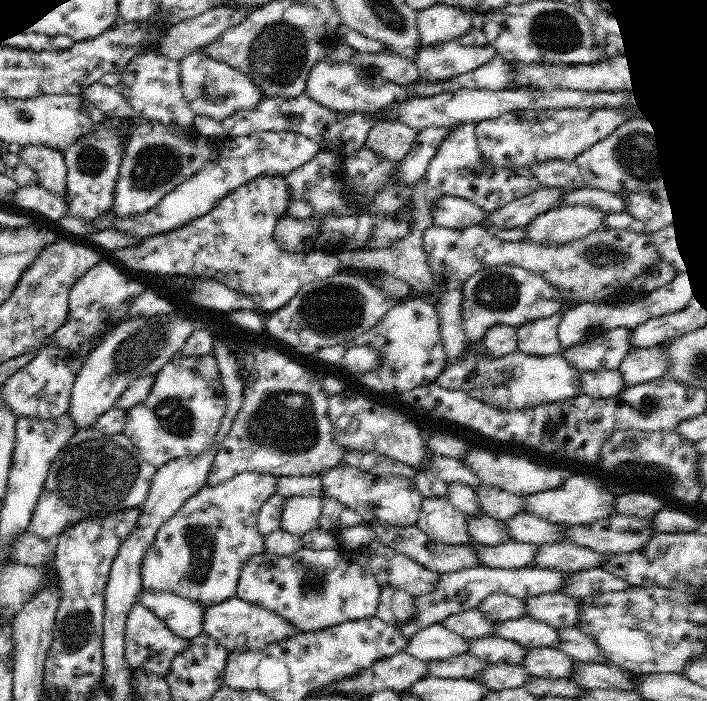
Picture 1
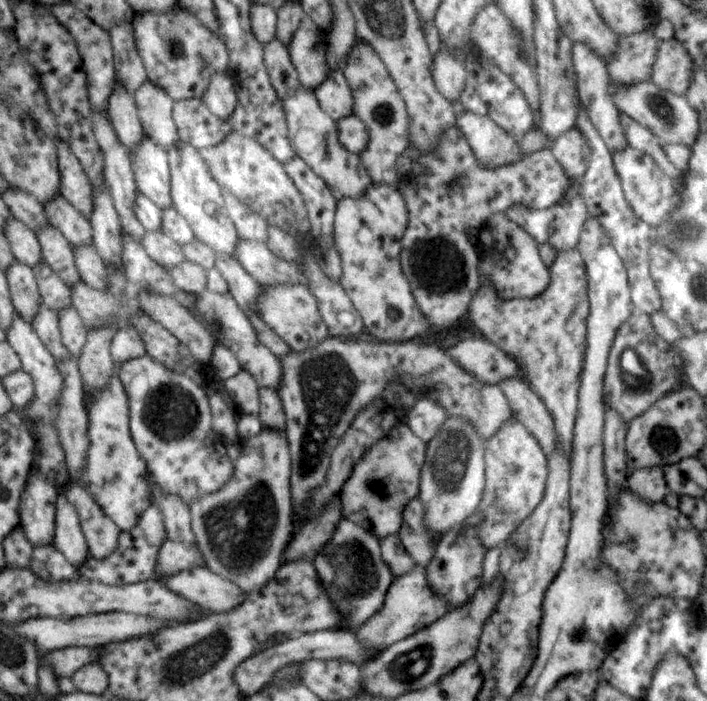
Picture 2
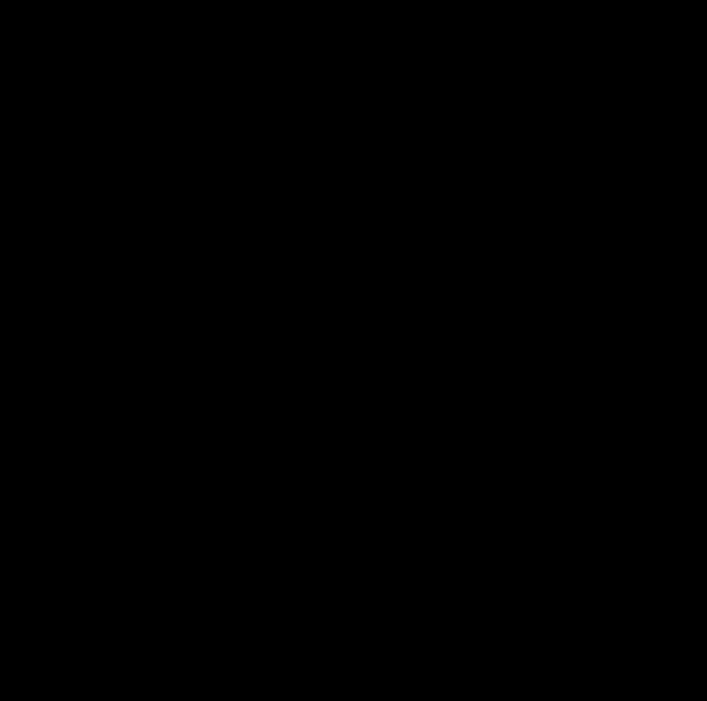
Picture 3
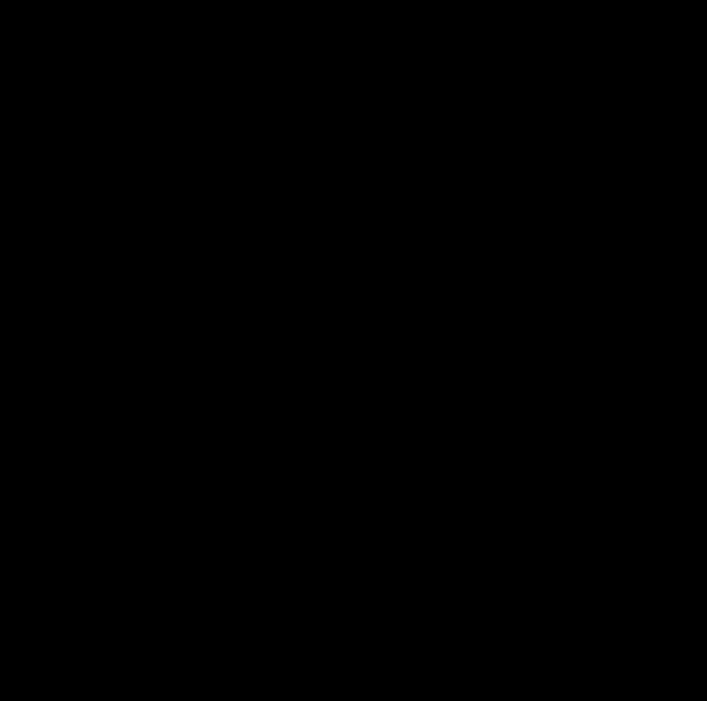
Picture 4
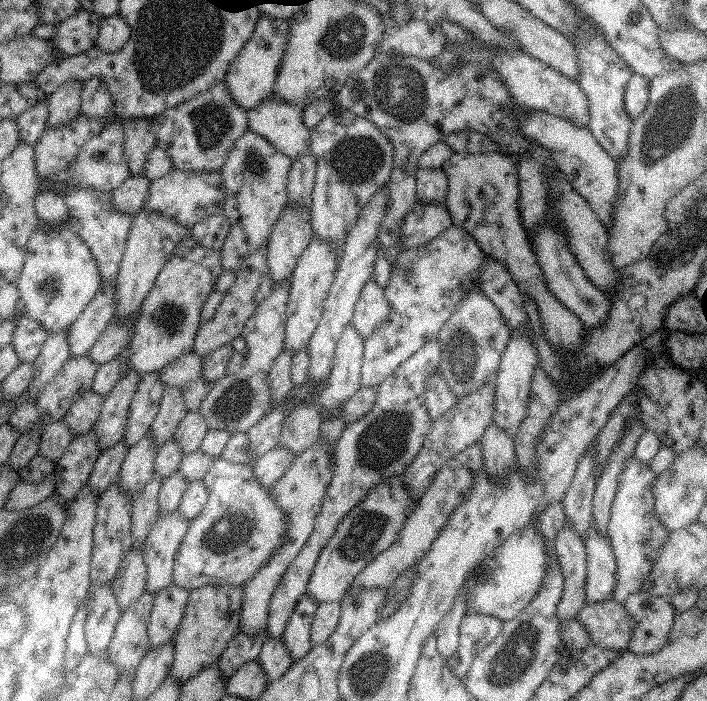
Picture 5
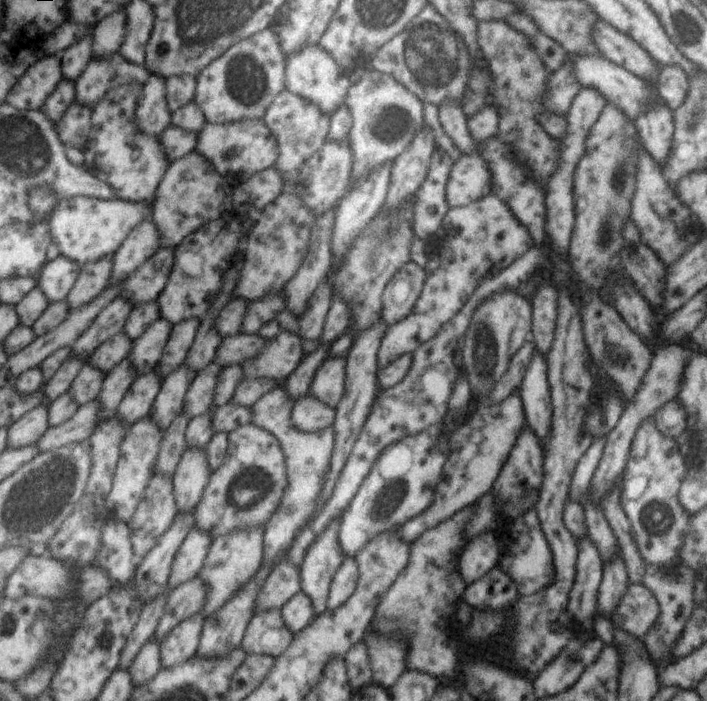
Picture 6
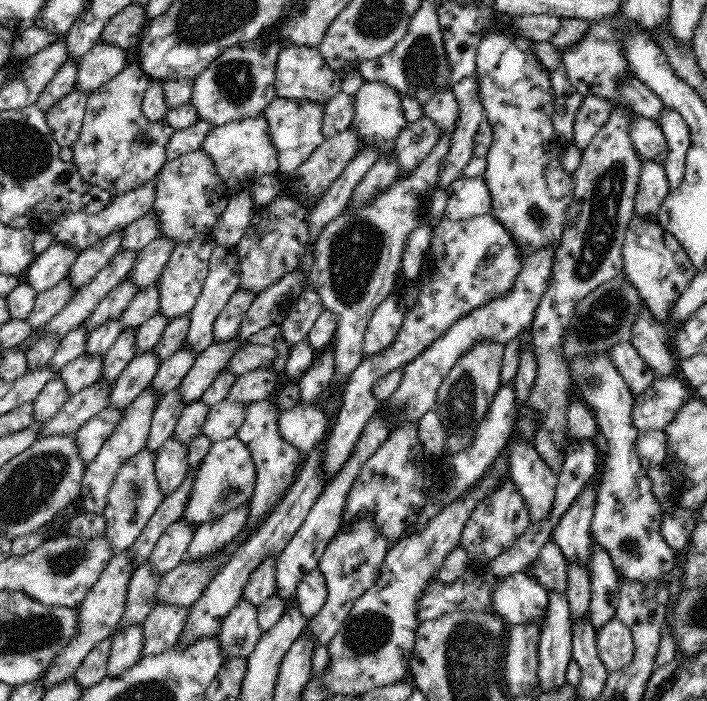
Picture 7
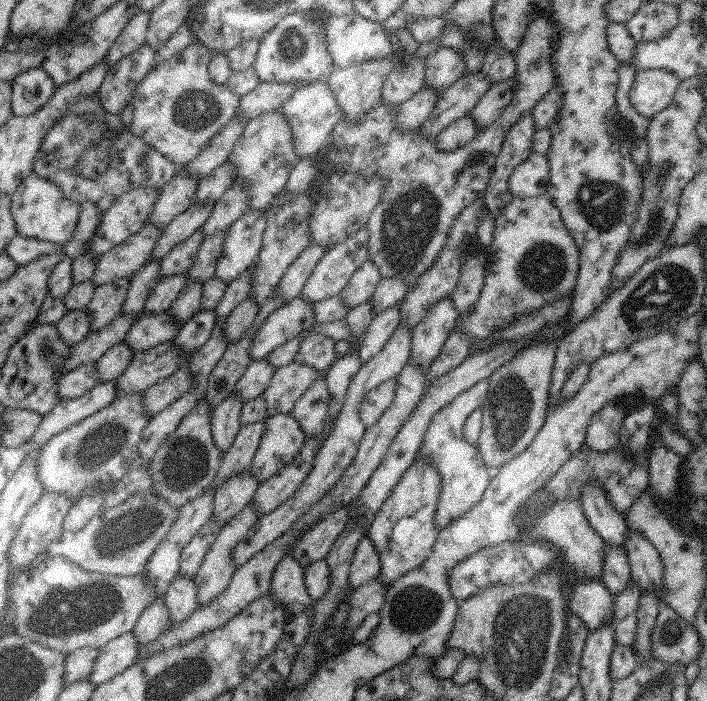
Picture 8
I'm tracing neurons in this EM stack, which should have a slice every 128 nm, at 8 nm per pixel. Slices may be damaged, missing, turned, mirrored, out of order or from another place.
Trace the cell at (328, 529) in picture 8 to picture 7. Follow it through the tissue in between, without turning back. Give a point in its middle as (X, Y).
(261, 587)

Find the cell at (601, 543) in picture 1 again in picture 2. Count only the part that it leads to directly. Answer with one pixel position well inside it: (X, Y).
(121, 181)

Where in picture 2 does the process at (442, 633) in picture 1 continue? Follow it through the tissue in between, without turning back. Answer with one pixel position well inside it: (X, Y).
(74, 332)

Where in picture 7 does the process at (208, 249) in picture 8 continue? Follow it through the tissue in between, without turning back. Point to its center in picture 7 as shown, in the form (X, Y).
(146, 303)

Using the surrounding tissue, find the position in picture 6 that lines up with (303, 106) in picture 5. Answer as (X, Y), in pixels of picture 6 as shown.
(339, 70)

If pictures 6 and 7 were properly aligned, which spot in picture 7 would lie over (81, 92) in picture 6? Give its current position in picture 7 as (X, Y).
(73, 94)

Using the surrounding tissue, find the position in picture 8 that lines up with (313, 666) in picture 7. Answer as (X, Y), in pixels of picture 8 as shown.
(362, 642)

